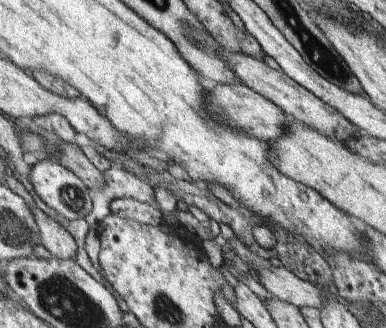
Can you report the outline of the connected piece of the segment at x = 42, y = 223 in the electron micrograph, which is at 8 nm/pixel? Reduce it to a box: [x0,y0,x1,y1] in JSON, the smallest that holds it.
[27,204,77,260]

